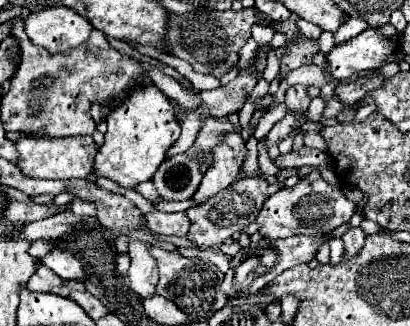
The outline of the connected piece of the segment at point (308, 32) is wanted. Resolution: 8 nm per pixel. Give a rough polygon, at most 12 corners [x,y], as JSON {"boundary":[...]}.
{"boundary":[[302,18],[296,20],[303,35],[318,41],[323,32],[319,27]]}

